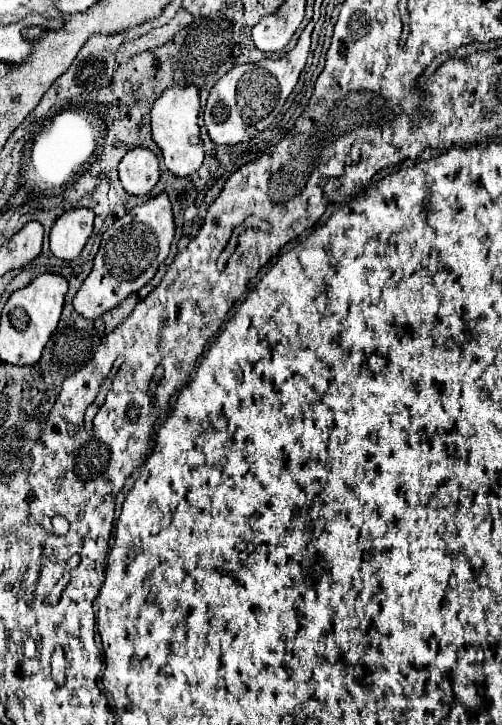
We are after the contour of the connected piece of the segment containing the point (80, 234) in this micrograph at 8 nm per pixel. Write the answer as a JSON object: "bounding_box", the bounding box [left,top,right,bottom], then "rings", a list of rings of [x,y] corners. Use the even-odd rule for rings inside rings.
{"bounding_box":[50,207,92,259],"rings":[[[76,207],[64,211],[50,229],[50,251],[58,259],[76,259],[92,233],[92,209]]]}

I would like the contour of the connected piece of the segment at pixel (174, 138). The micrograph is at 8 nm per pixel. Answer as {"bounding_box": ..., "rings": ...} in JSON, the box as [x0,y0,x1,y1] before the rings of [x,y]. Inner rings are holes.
{"bounding_box":[152,83,204,177],"rings":[[[172,83],[168,89],[152,105],[152,139],[162,149],[164,165],[178,177],[188,177],[200,169],[204,161],[204,147],[200,141],[200,127],[198,127],[198,87],[196,85],[182,85]]]}

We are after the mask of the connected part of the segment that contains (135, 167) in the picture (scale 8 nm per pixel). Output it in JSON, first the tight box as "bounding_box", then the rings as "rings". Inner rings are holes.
{"bounding_box":[118,147,160,195],"rings":[[[144,147],[130,149],[118,163],[122,187],[130,195],[148,195],[160,177],[158,157]]]}

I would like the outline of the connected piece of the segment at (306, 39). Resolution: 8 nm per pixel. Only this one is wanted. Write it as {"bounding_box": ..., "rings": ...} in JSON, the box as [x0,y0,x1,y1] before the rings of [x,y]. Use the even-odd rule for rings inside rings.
{"bounding_box":[204,17,316,145],"rings":[[[316,17],[302,31],[298,45],[286,55],[282,55],[280,59],[262,59],[258,63],[236,65],[224,77],[218,79],[204,107],[204,125],[208,129],[210,139],[216,145],[236,145],[240,141],[248,141],[274,121],[274,117],[280,113],[284,101],[292,93],[306,65],[314,23],[316,23]]]}

